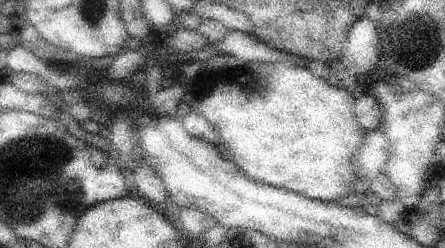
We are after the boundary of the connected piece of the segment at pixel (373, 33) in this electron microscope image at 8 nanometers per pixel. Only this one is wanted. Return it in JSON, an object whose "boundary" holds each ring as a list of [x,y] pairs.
{"boundary":[[[364,16],[354,22],[348,30],[346,50],[338,60],[338,68],[342,68],[348,76],[356,78],[368,74],[378,64],[380,54],[384,52],[380,32],[382,28]]]}

